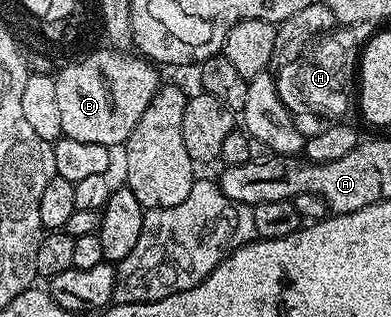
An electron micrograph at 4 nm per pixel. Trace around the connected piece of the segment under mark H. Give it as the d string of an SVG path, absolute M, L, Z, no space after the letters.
M334 17L329 25L325 25L325 28L318 29L312 39L306 40L298 53L290 57L290 61L271 61L271 63L278 63L277 67L272 69L277 94L280 95L281 102L288 107L291 113L314 113L324 116L329 121L338 121L346 117L348 110L353 110L356 97L355 77L360 63L360 41L354 38L354 33L353 28L341 24Z

